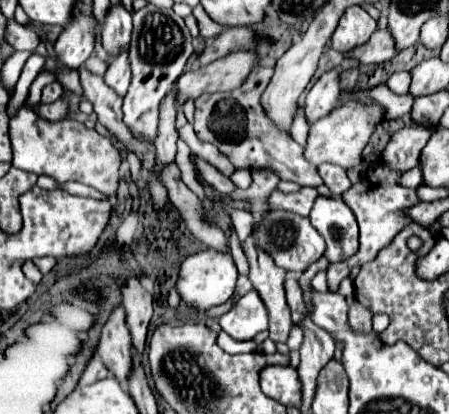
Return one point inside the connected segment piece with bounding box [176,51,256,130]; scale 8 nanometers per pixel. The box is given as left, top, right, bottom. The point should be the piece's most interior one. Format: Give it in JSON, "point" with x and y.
{"point":[224,74]}

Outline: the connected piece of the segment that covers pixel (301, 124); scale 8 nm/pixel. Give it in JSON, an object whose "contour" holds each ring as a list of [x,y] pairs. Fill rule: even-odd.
{"contour":[[[299,109],[292,123],[289,134],[302,147],[306,145],[309,126],[306,123],[303,112]]]}

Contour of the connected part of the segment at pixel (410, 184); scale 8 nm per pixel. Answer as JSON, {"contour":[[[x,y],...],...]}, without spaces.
{"contour":[[[418,163],[416,167],[404,173],[400,181],[398,182],[403,187],[407,188],[417,188],[420,184],[423,183],[423,175],[421,164]]]}

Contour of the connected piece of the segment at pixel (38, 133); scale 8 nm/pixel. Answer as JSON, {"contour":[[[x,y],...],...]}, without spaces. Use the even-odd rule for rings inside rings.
{"contour":[[[22,105],[16,111],[16,115],[10,117],[10,141],[14,151],[14,167],[22,171],[32,171],[36,175],[48,175],[58,183],[78,181],[102,191],[108,197],[116,197],[122,155],[110,143],[110,139],[98,135],[94,129],[86,129],[82,123],[74,119],[50,123],[28,105]]]}

